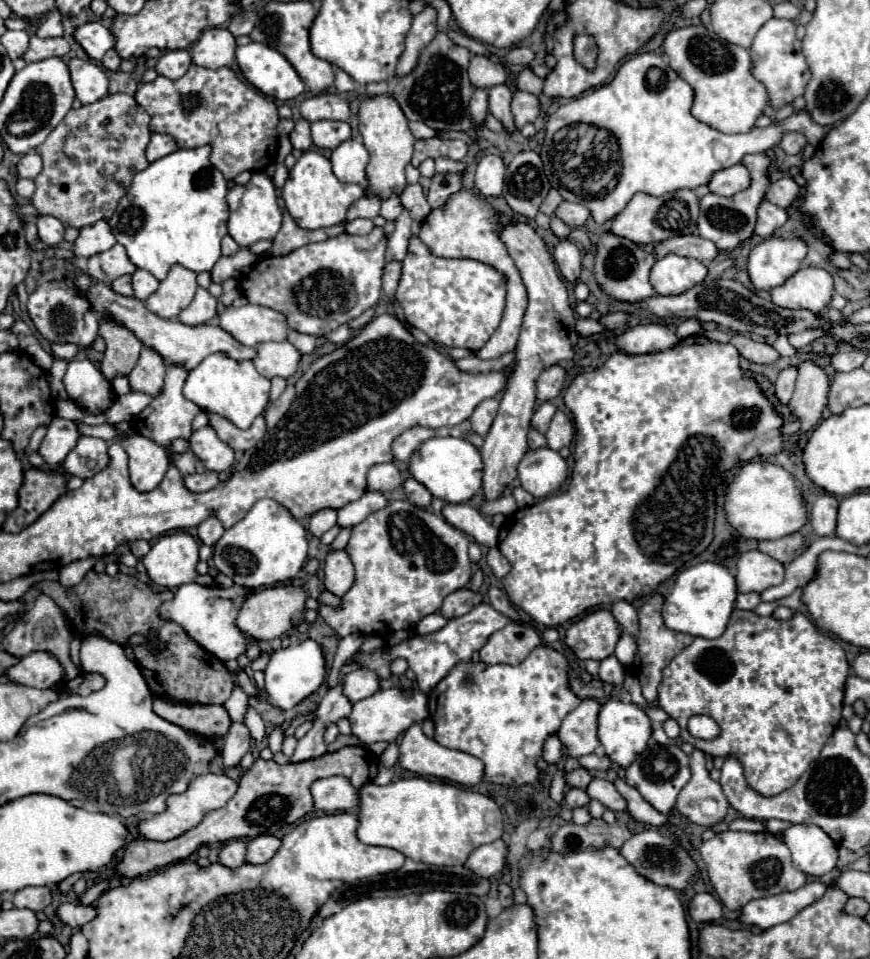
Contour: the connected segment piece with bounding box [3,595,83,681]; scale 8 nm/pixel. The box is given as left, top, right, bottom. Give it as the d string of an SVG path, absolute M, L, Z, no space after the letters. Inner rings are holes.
M39 595L37 601L33 603L33 607L29 607L21 619L15 623L15 627L5 635L3 639L3 647L5 651L9 651L15 657L25 657L33 651L47 651L53 653L65 667L65 679L73 679L77 675L81 675L81 667L75 665L69 657L69 639L71 639L71 627L69 621L65 617L65 613L61 611L61 607L47 595Z

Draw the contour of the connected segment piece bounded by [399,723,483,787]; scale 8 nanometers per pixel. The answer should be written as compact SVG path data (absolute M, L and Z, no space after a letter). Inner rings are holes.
M413 723L403 733L403 741L399 745L399 765L405 771L417 773L417 775L433 775L433 777L447 779L447 781L453 781L453 783L459 783L459 785L467 785L467 787L477 785L483 777L483 763L477 757L473 757L465 751L447 749L447 747L439 745L435 739L431 739L423 733L419 723Z

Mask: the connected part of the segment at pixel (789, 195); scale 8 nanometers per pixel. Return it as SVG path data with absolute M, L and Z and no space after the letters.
M781 177L769 185L765 199L783 209L791 209L799 201L799 195L801 195L801 187L793 181L793 177Z

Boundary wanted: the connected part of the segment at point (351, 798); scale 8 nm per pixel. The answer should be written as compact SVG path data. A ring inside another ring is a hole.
M327 777L311 785L315 807L325 813L335 811L357 811L359 809L359 787L351 785L347 777Z

